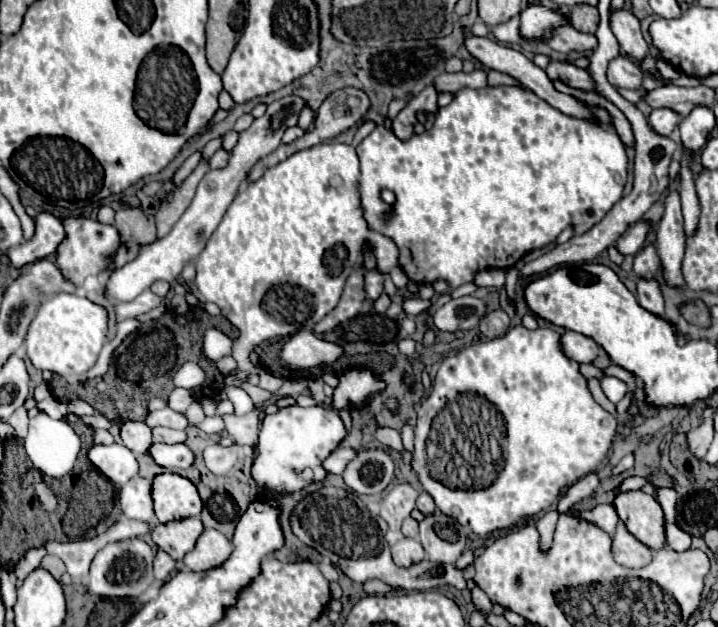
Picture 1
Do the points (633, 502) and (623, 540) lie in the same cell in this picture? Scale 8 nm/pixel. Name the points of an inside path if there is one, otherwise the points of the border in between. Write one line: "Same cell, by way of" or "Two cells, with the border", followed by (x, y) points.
Two cells, with the border (619, 521), (626, 525), (630, 534), (633, 534), (642, 544), (646, 544), (647, 547), (655, 551)

